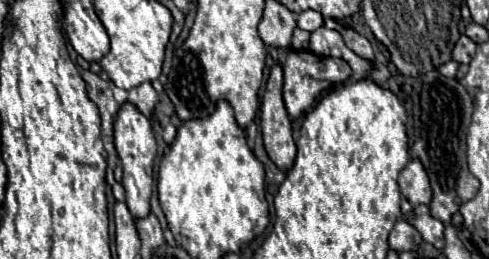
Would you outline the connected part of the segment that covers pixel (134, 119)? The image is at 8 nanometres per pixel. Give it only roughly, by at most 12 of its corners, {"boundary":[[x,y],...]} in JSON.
{"boundary":[[133,103],[115,115],[127,207],[149,213],[157,143]]}

